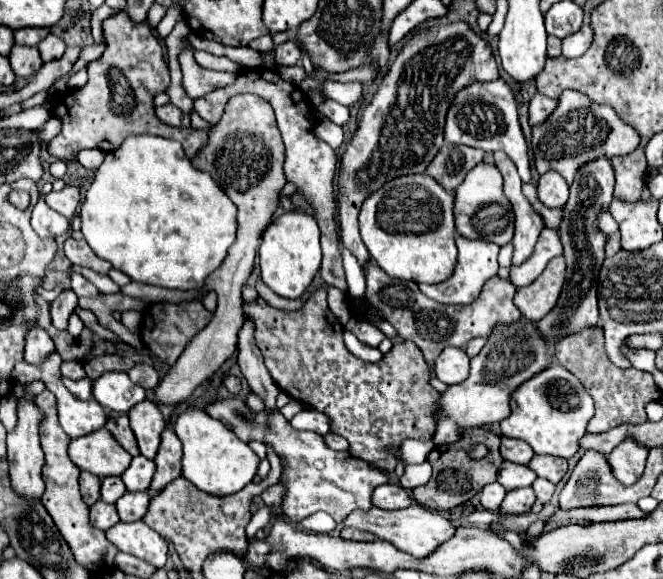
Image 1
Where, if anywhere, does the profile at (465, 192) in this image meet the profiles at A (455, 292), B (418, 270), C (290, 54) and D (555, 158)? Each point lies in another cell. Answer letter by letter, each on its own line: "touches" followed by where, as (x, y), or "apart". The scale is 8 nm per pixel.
A: touches (479, 239)
B: touches (454, 223)
C: apart
D: apart

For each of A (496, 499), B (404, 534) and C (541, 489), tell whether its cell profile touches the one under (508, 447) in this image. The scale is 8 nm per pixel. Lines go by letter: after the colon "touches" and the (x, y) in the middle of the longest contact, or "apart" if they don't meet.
A: apart
B: apart
C: apart

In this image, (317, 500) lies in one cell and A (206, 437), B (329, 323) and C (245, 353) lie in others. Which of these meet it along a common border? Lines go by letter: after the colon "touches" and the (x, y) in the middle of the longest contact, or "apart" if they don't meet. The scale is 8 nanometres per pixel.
A: touches (226, 426)
B: touches (367, 462)
C: touches (270, 412)

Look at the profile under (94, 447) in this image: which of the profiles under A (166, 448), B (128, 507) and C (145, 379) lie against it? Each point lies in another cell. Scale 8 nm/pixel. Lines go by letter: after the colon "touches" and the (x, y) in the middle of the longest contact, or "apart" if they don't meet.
A: apart
B: apart
C: apart

